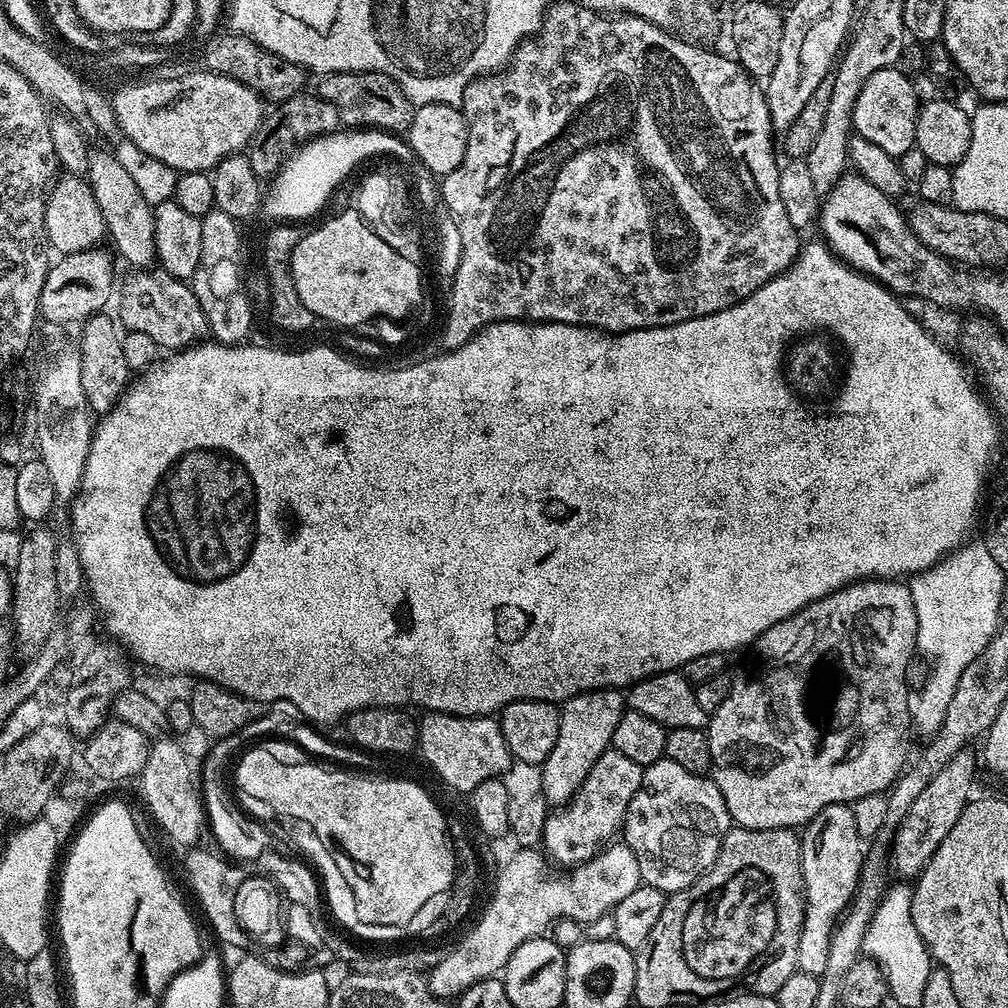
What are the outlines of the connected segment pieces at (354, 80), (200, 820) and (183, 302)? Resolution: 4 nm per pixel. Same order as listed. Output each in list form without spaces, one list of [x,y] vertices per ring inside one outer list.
[[[329,72],[318,87],[318,94],[326,102],[334,102],[338,118],[345,129],[379,129],[387,133],[400,134],[412,120],[414,105],[406,98],[400,86],[394,83],[385,72]]]
[[[156,738],[151,741],[149,750],[148,750],[148,757],[146,758],[146,766],[140,771],[140,775],[138,777],[138,785],[140,784],[140,792],[144,795],[144,800],[148,803],[148,808],[152,811],[152,816],[154,819],[160,823],[160,828],[162,831],[165,832],[166,835],[169,836],[170,839],[173,840],[176,844],[192,844],[188,846],[196,846],[196,844],[200,840],[200,835],[203,834],[204,828],[206,832],[206,811],[205,811],[205,804],[201,797],[201,789],[198,787],[198,780],[195,775],[192,775],[188,766],[186,766],[186,758],[187,758],[187,751],[185,749],[185,745],[181,743],[179,739],[176,740],[168,740],[169,738]]]
[[[136,270],[132,273],[133,276],[126,277],[124,285],[121,288],[119,285],[118,288],[118,320],[127,331],[154,338],[156,347],[160,350],[190,348],[209,335],[206,314],[203,313],[194,290],[185,281],[176,280],[163,270]]]

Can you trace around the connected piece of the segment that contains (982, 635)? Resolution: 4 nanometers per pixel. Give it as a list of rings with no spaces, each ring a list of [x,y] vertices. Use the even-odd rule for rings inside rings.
[[[965,543],[944,557],[943,560],[939,560],[932,568],[926,569],[925,572],[916,573],[910,580],[912,601],[918,618],[916,647],[919,655],[922,654],[928,659],[926,664],[931,669],[927,673],[924,687],[919,689],[920,700],[915,707],[920,711],[920,728],[924,728],[924,732],[929,732],[931,737],[942,726],[946,710],[949,709],[954,692],[958,687],[960,672],[964,671],[970,662],[974,662],[979,657],[980,652],[989,643],[1002,620],[1000,602],[1002,600],[1002,586],[1006,583],[1006,573],[998,566],[998,562],[994,562],[994,558],[990,558],[987,543],[972,543]]]

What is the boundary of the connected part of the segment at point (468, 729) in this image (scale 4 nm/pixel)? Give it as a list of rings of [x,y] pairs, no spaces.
[[[424,712],[421,717],[418,720],[418,752],[456,792],[471,794],[482,782],[502,777],[514,763],[506,738],[502,738],[499,719],[492,716],[451,716],[445,712]]]

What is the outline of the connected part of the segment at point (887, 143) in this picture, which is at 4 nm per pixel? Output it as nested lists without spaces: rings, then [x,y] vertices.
[[[893,66],[886,70],[878,70],[878,74],[870,74],[862,86],[862,94],[858,94],[858,102],[854,102],[852,126],[855,135],[874,142],[874,146],[886,150],[886,154],[900,157],[906,150],[916,147],[916,119],[922,107],[916,101],[916,88],[908,81],[904,72]]]

